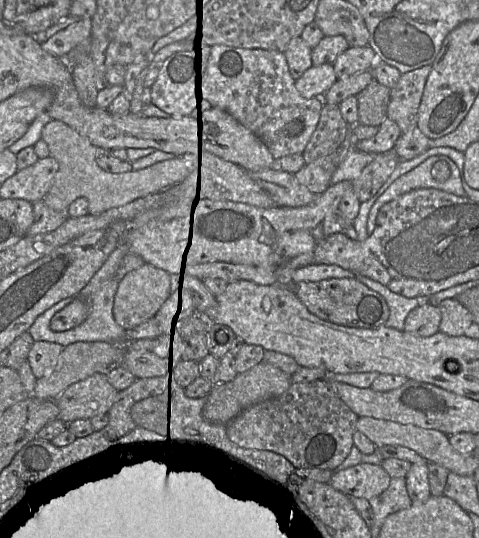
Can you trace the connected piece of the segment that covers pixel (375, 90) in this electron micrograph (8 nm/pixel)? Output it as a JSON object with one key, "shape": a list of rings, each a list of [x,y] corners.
{"shape":[[[372,80],[356,97],[358,100],[358,123],[380,126],[387,117],[391,89]]]}

